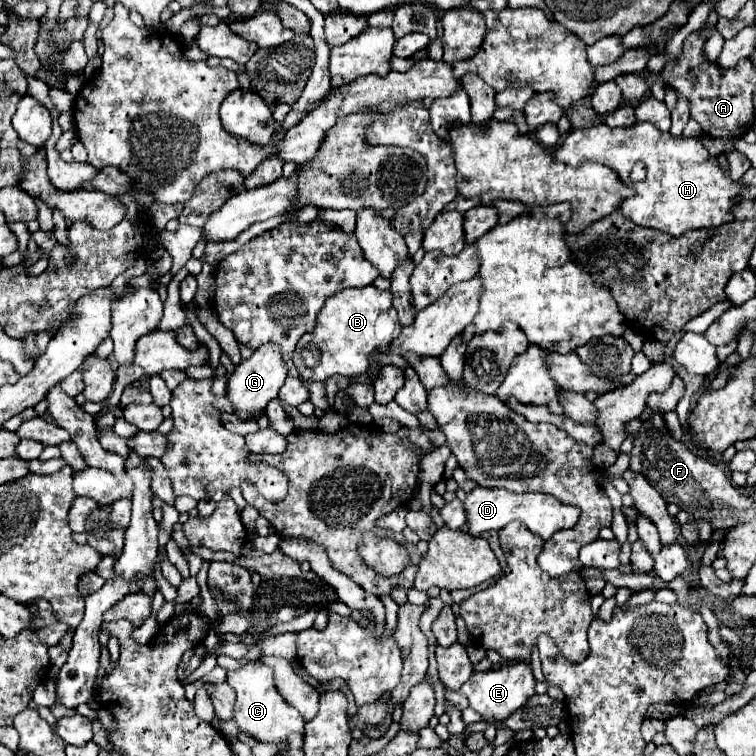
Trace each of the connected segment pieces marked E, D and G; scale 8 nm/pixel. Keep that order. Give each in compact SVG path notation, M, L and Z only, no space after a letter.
M517 661L515 665L501 665L499 669L491 669L485 673L475 671L471 679L461 685L459 691L469 699L469 707L475 709L481 717L505 721L511 713L521 709L535 693L535 677L525 661Z
M477 485L471 493L467 493L463 507L467 513L467 527L469 527L467 533L475 539L487 531L499 531L501 527L517 519L517 521L523 521L531 533L547 541L551 539L555 531L571 529L579 519L579 507L563 505L553 495L545 495L545 493L521 493L519 495L519 493L509 493L505 489L487 489L481 485Z
M267 343L259 349L253 351L253 355L249 359L245 359L229 377L227 381L227 397L231 401L231 405L235 407L235 415L239 419L249 419L249 417L257 417L259 411L263 407L267 407L267 403L277 397L281 385L285 383L287 377L287 363L283 363L283 353L281 347L275 343Z

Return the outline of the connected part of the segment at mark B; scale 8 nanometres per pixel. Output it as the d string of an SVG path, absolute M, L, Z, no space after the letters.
M373 285L361 289L343 289L335 297L327 299L319 311L317 327L299 339L293 363L299 375L309 381L327 381L331 375L363 375L363 371L369 367L373 351L379 351L382 346L384 352L387 351L391 341L400 333L401 323L391 303L391 291L381 291Z

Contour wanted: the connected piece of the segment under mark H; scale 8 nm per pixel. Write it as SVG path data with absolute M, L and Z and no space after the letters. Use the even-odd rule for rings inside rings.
M605 123L593 125L589 129L573 129L567 135L567 139L563 141L563 147L555 149L551 155L555 161L569 163L571 167L579 167L579 163L583 163L583 161L595 161L595 163L601 163L601 165L615 169L619 179L625 185L633 185L633 189L635 189L635 195L623 199L623 203L617 207L617 211L623 213L627 219L631 219L635 225L653 227L653 229L659 229L659 231L665 231L671 235L681 235L681 233L691 231L691 229L719 227L723 223L733 221L733 215L729 213L729 209L731 209L731 199L741 189L739 181L733 181L723 171L719 171L715 157L709 155L709 151L697 139L673 137L671 133L659 131L653 123L637 123L637 125L627 127L627 129L621 129L621 127L611 129ZM637 161L643 161L647 165L647 177L643 181L631 183L629 175L631 175L631 169Z

